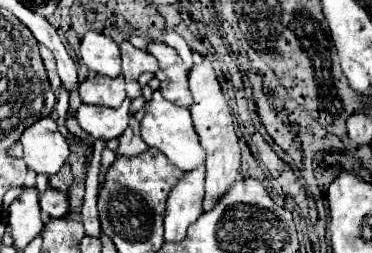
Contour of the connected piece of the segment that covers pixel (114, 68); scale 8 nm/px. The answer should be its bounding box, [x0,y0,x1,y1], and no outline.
[80,31,120,77]

